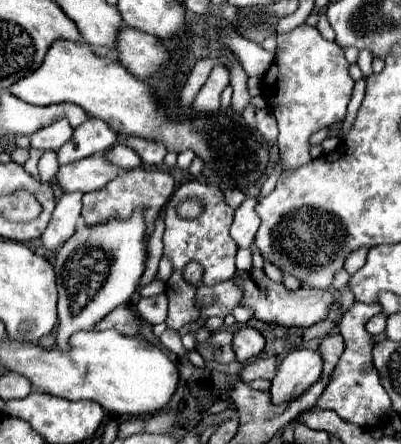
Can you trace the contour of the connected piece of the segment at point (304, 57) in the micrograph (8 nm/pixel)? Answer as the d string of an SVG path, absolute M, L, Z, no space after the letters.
M300 25L288 33L278 33L276 35L276 53L274 53L274 63L270 65L268 73L262 77L262 95L266 97L266 103L272 109L272 115L276 117L278 123L278 149L282 160L282 171L294 171L298 165L310 163L309 139L312 133L332 127L340 123L346 115L346 107L350 103L354 79L348 75L350 63L344 59L344 51L338 43L326 41L316 27Z

